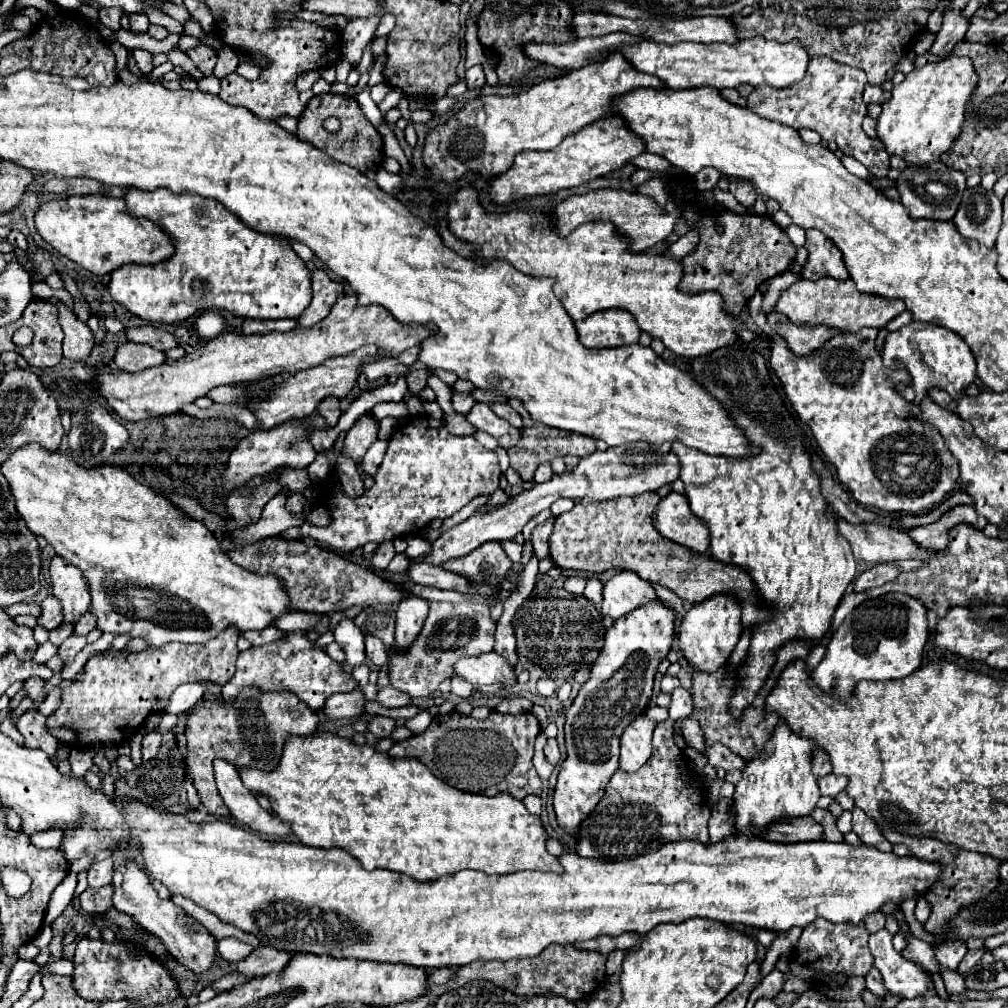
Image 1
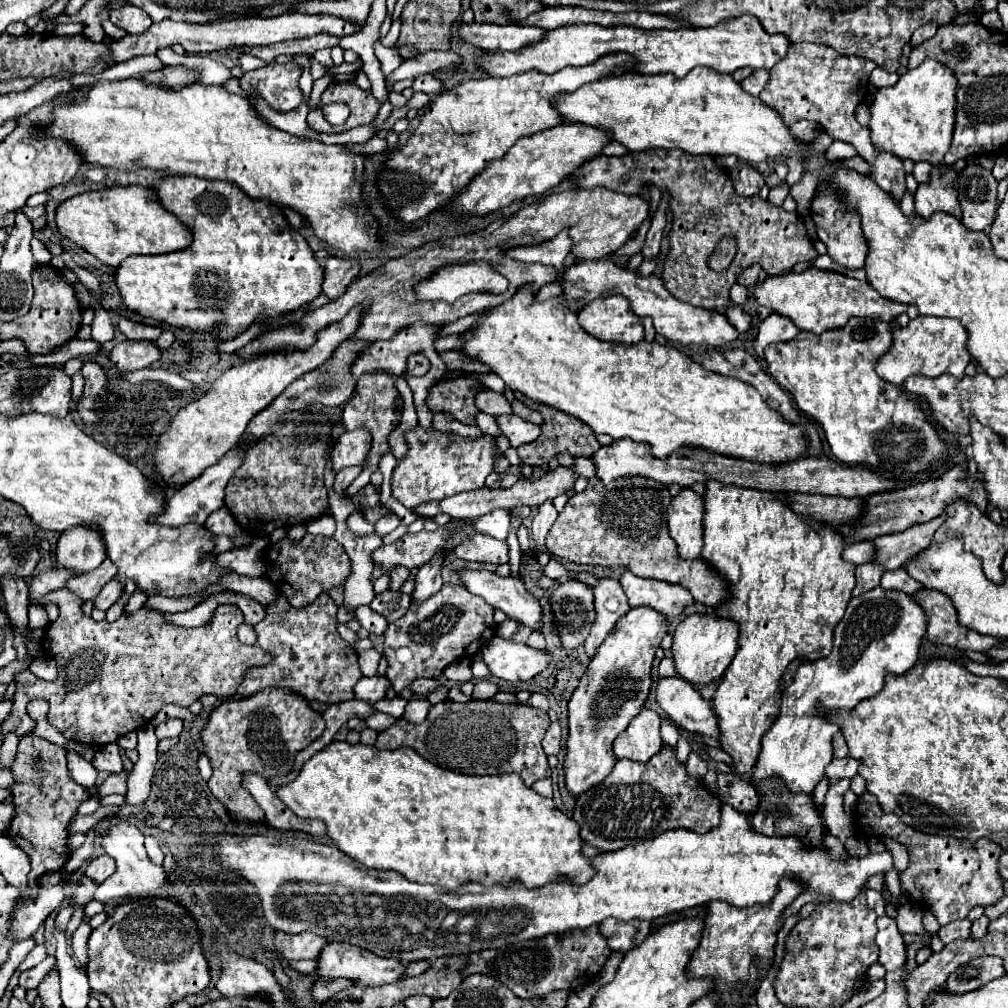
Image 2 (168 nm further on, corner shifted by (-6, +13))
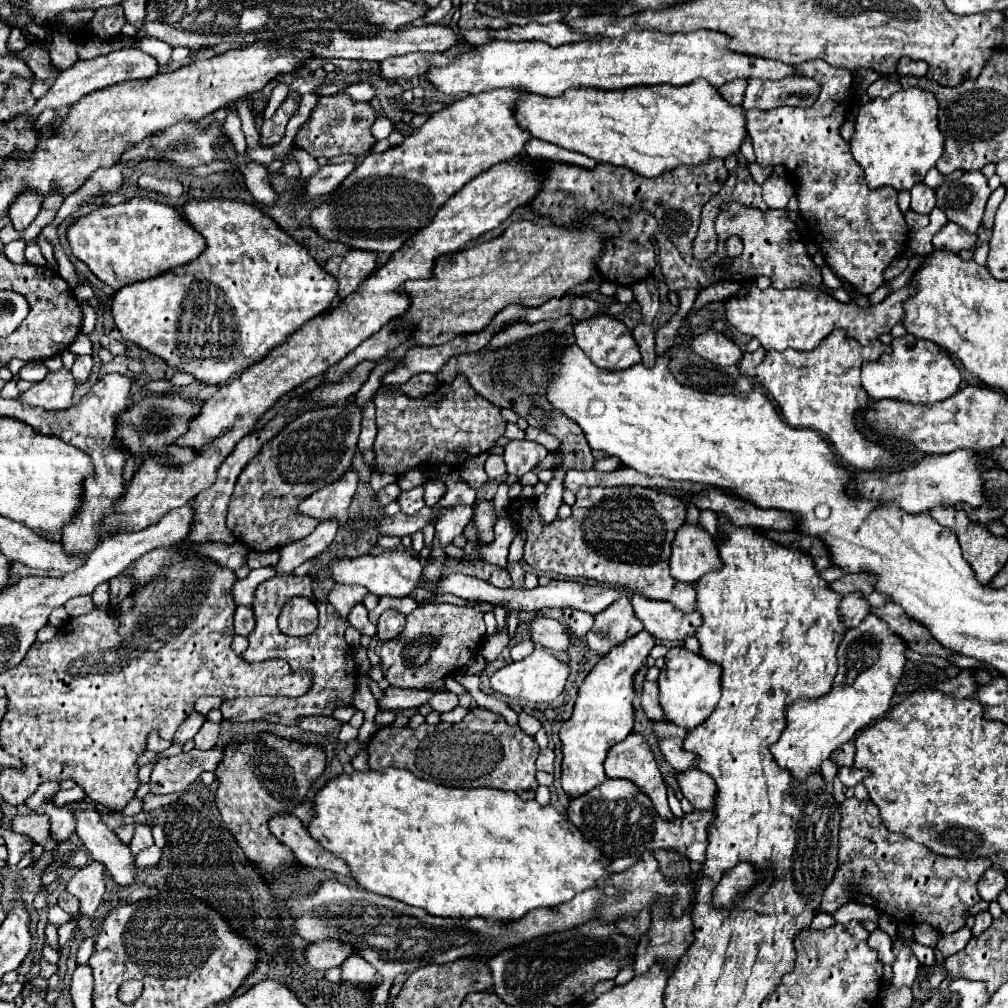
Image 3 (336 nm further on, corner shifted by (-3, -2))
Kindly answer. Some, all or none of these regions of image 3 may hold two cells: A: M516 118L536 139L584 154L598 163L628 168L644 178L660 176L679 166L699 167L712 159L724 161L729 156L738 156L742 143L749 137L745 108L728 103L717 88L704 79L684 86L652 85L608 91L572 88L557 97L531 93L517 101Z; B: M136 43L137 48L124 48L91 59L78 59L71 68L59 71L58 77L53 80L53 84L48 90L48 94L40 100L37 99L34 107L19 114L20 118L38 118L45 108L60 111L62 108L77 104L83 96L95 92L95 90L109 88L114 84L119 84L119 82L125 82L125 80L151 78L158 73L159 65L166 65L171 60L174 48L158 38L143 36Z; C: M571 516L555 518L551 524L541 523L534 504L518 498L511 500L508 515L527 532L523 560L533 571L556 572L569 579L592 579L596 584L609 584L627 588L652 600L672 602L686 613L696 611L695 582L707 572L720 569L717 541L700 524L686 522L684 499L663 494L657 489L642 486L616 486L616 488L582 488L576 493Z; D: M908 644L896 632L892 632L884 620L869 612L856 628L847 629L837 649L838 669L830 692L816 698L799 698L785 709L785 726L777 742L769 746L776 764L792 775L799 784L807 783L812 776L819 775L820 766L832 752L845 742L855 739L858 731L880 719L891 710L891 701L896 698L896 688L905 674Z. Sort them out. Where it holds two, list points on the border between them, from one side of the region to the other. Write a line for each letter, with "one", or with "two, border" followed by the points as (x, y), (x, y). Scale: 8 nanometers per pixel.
A: one
B: two, border (137, 48), (149, 53), (159, 64)
C: two, border (685, 521), (674, 531), (668, 566), (670, 574), (677, 580), (694, 585)
D: one

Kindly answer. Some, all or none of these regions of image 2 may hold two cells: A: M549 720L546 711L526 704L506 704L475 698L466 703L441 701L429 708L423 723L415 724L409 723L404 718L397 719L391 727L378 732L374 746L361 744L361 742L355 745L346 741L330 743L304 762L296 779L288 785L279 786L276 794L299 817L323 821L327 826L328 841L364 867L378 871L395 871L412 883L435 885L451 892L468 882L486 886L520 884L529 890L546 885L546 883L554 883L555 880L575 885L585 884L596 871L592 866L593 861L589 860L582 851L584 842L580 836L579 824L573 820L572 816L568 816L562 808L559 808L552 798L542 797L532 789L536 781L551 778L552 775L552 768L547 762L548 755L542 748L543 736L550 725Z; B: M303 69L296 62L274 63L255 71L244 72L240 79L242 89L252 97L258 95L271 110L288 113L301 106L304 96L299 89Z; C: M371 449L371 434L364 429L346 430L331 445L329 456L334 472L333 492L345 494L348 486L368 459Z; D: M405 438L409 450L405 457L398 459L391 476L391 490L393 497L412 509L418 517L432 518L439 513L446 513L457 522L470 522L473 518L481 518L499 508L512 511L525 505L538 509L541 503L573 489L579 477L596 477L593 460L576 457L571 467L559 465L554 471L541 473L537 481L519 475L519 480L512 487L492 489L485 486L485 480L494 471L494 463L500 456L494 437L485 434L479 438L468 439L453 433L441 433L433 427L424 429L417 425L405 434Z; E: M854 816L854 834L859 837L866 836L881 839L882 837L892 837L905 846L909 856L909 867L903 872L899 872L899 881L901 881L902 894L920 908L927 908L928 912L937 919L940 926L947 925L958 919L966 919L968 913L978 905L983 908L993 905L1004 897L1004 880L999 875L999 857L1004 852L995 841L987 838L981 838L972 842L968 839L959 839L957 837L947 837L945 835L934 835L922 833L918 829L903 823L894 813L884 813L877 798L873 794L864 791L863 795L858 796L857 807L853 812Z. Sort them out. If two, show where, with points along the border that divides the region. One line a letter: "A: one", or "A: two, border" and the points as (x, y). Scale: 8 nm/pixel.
A: two, border (373, 746), (380, 749), (410, 746), (438, 766), (464, 774), (514, 772), (531, 787)
B: one
C: two, border (363, 465), (345, 466), (334, 474)
D: two, border (484, 486), (438, 500), (429, 500), (413, 510)
E: one

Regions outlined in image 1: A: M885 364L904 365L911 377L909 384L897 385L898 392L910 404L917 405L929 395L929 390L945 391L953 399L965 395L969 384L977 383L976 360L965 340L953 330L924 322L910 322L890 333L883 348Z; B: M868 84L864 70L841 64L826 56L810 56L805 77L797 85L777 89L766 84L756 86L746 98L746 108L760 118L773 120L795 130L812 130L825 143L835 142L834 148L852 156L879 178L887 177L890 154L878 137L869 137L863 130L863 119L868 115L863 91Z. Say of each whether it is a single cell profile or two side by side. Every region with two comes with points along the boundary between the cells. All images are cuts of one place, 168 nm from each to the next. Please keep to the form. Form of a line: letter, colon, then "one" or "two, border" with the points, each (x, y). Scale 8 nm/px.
A: one
B: one

